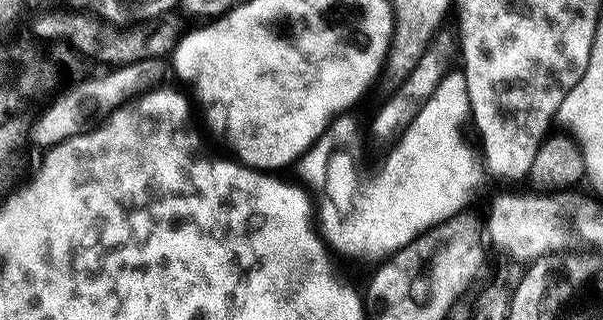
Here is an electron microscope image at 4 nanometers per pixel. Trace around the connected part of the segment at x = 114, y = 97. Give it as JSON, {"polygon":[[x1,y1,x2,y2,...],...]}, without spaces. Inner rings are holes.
{"polygon":[[164,58,145,59,133,64,114,66,106,71,106,75,97,75,94,79,75,83,62,95,57,96,37,120,32,120,32,142,37,142,41,149,48,149,81,134,94,121,104,119,118,107,123,107,145,92,154,90,164,80,161,78,164,77,165,71,167,75,167,63]]}

